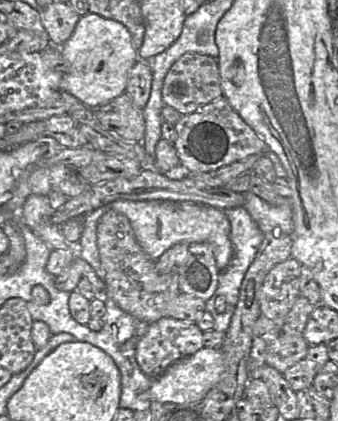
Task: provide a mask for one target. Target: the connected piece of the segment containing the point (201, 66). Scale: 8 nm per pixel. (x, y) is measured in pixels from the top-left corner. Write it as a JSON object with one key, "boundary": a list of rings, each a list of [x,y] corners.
{"boundary":[[[195,52],[185,53],[171,66],[162,87],[164,105],[169,105],[182,115],[191,114],[221,96],[217,58]]]}

